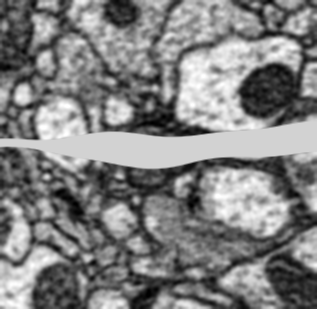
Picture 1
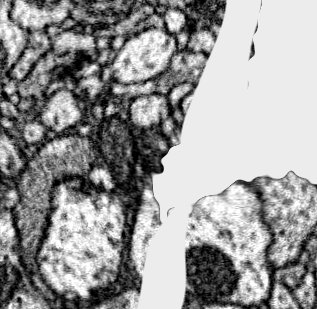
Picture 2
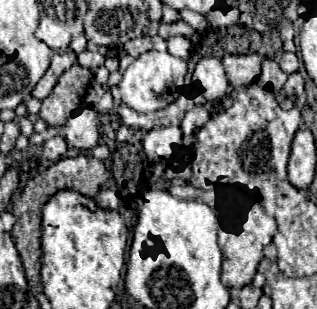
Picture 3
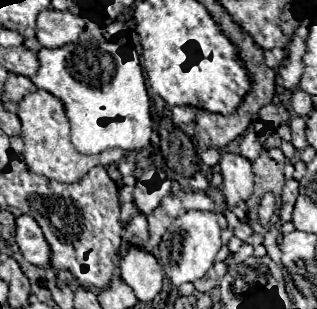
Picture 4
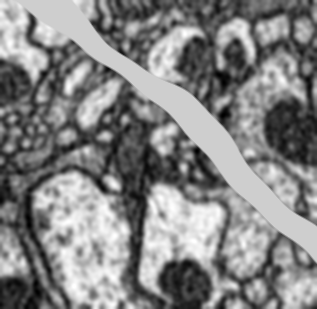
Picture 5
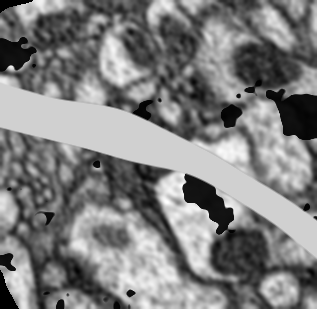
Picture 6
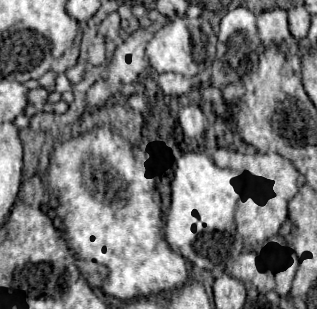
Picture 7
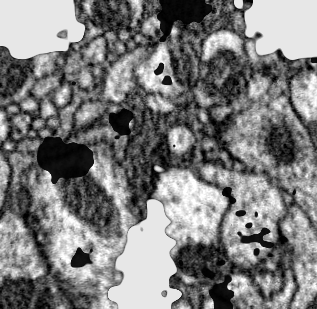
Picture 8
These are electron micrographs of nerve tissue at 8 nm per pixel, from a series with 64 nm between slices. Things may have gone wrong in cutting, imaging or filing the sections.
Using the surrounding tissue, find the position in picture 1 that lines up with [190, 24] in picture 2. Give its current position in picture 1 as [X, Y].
[29, 77]

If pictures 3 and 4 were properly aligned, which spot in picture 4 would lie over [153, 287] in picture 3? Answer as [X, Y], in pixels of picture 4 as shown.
[109, 61]

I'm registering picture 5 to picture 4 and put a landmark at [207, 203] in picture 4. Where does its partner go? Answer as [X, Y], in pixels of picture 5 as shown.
[129, 101]

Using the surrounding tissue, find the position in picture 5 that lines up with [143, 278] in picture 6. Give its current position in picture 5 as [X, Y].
[84, 262]

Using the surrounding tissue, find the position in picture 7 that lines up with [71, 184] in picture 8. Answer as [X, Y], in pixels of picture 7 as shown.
[87, 167]

